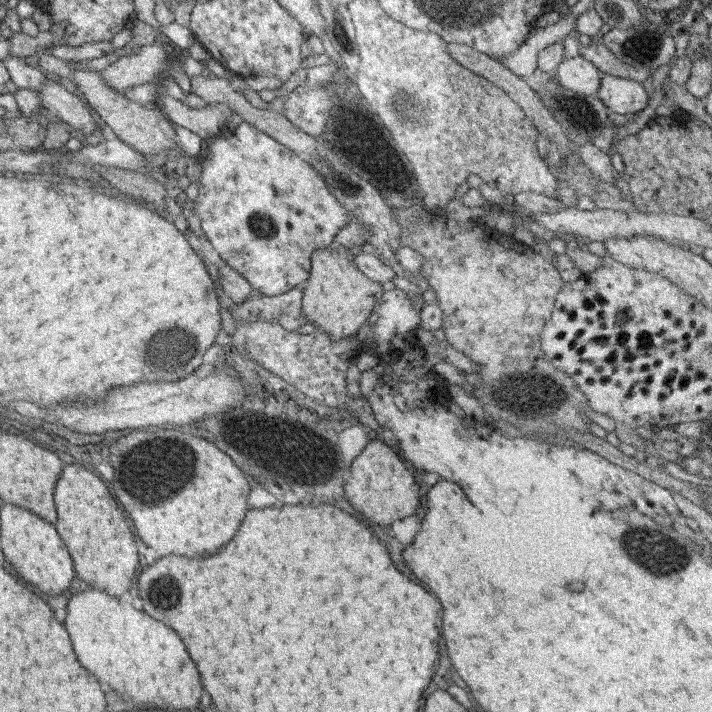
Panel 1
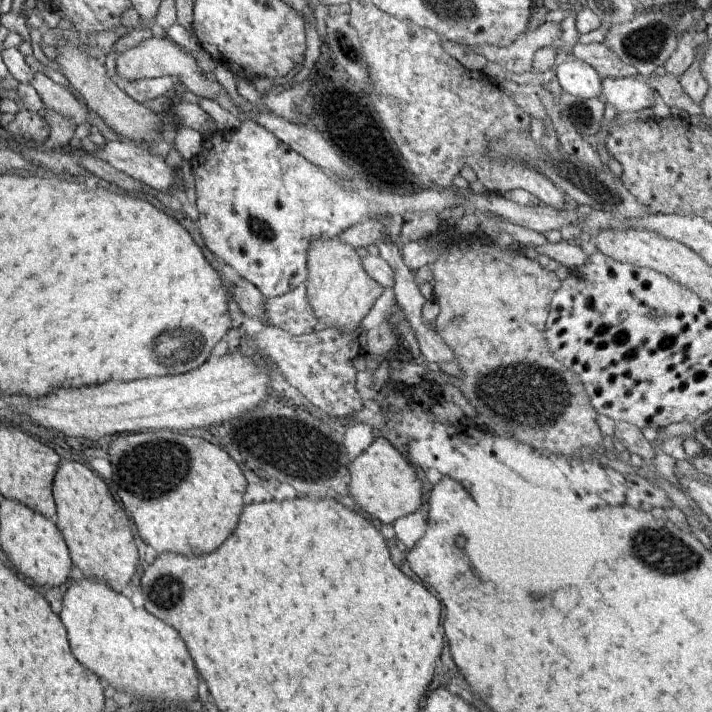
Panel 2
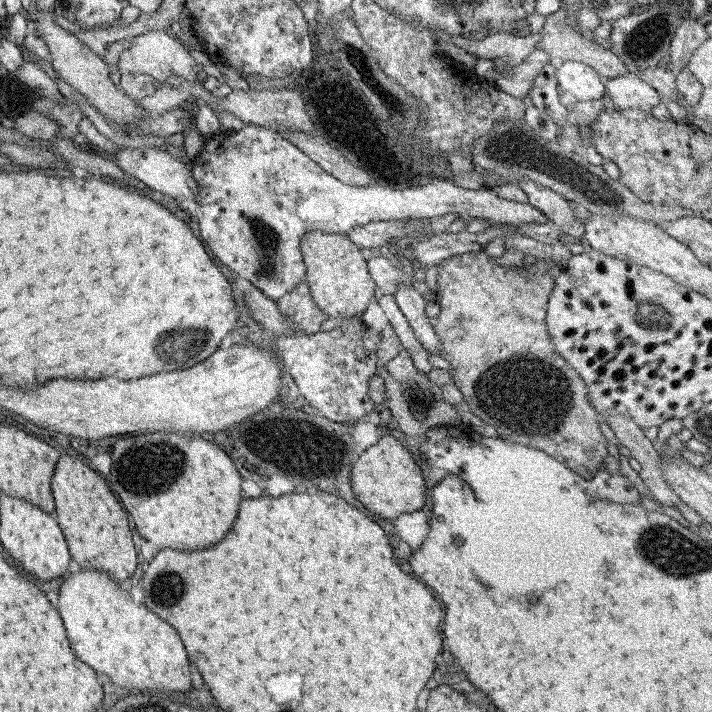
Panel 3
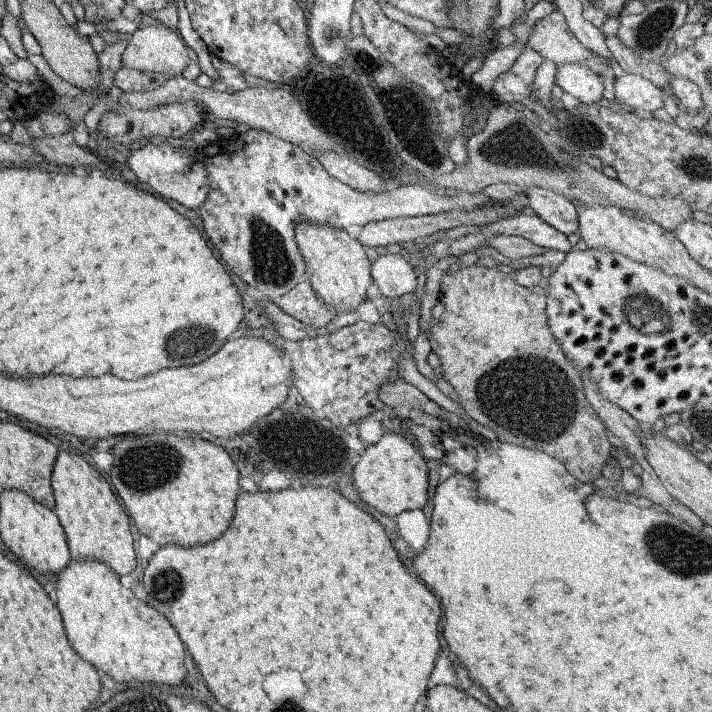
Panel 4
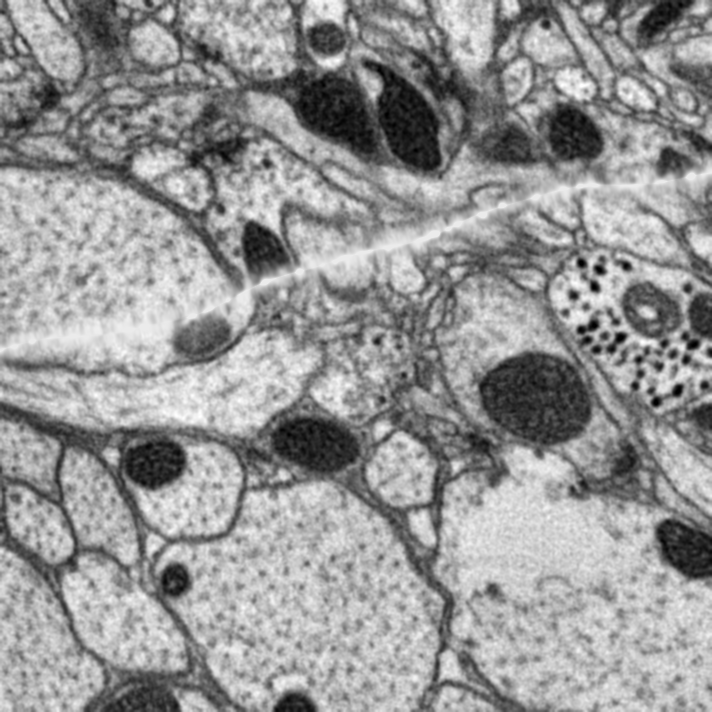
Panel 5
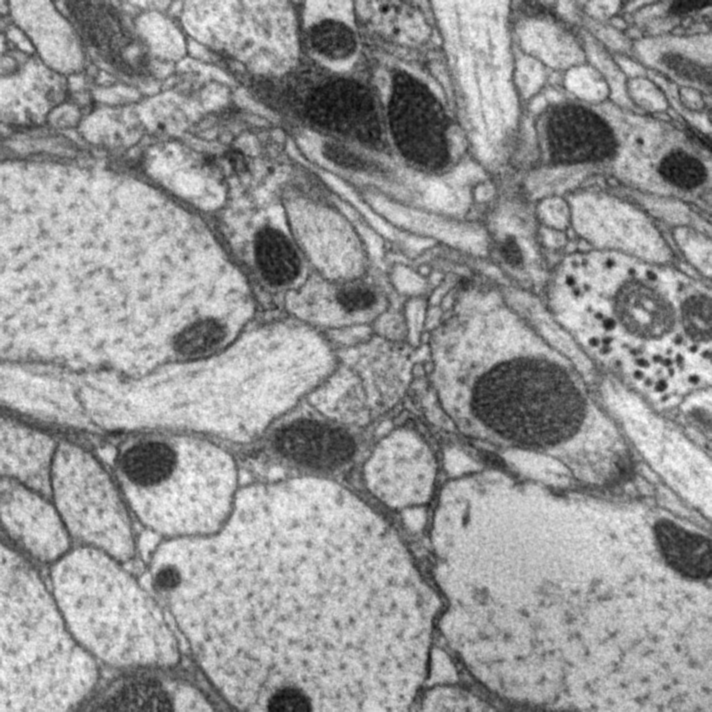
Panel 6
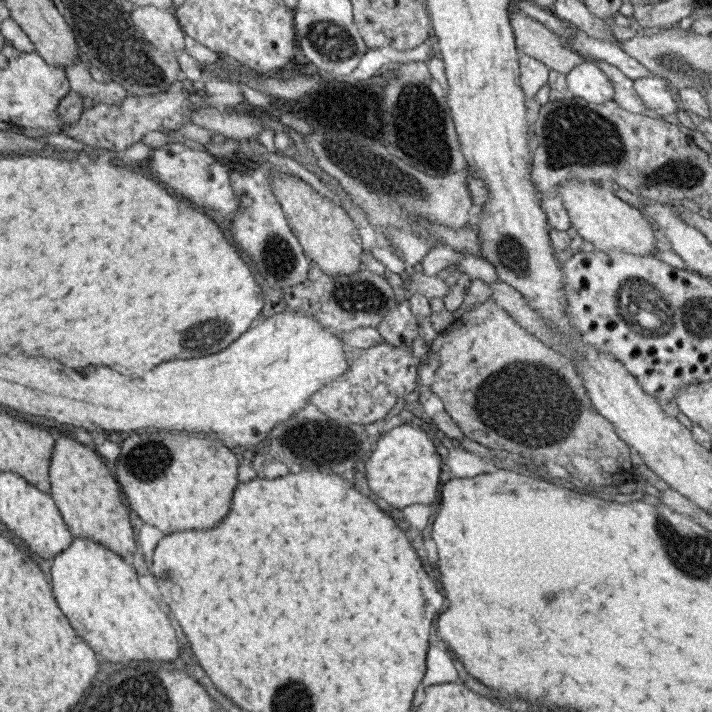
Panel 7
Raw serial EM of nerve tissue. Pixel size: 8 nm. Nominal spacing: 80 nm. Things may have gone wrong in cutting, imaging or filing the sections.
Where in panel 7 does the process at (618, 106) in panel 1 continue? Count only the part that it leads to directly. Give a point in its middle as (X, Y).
(657, 94)

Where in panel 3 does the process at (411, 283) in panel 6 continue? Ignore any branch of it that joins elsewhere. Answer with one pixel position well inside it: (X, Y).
(388, 277)

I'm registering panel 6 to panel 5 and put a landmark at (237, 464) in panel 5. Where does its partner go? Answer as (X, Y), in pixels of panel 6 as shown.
(230, 466)

